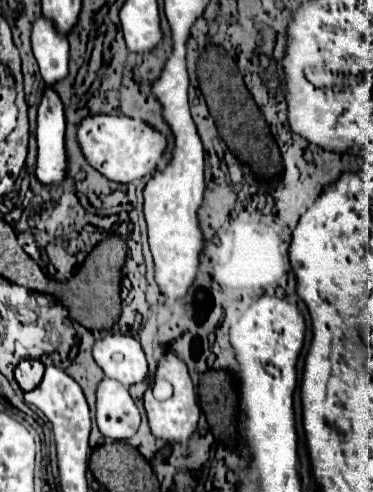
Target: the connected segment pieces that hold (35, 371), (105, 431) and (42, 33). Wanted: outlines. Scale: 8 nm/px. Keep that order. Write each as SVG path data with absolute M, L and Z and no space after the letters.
M22 360L16 370L16 382L20 384L20 388L24 392L28 390L34 390L40 382L42 382L42 376L44 376L44 364L38 362L38 360Z
M110 378L100 382L96 390L96 424L102 436L112 440L128 440L136 434L140 426L140 410L126 386Z
M44 18L34 22L32 50L48 86L54 86L68 76L68 40L60 36Z

